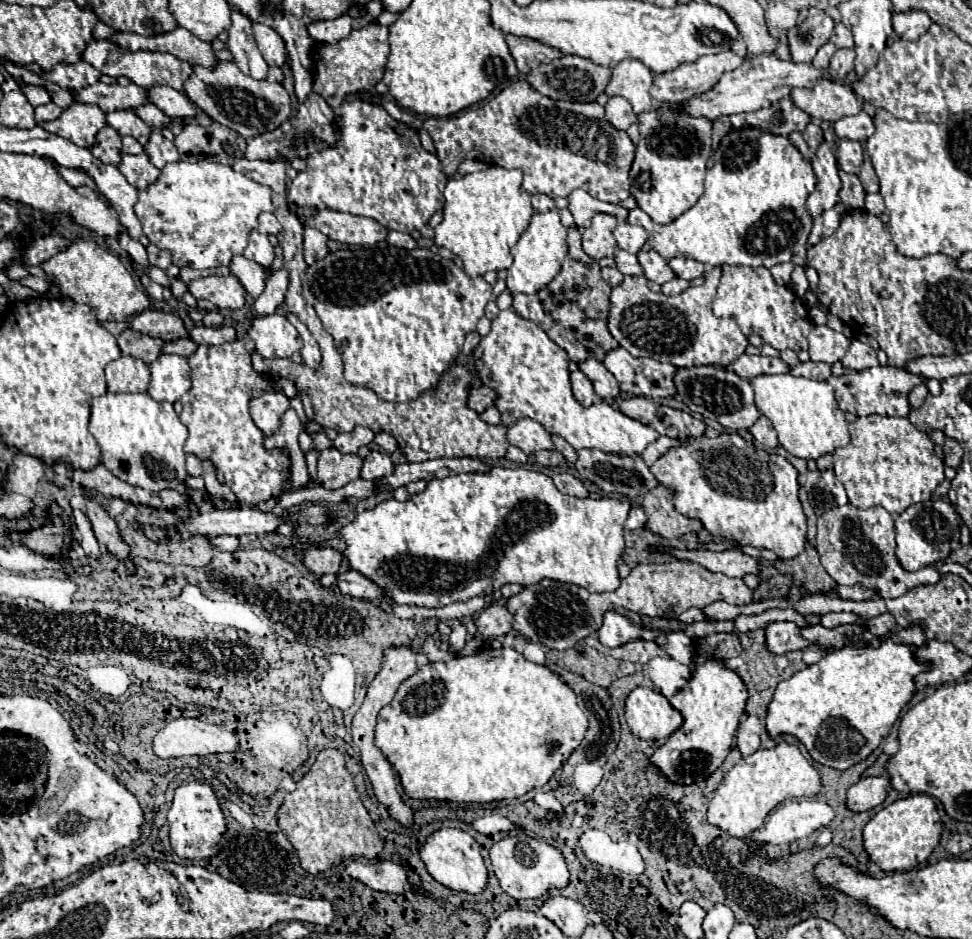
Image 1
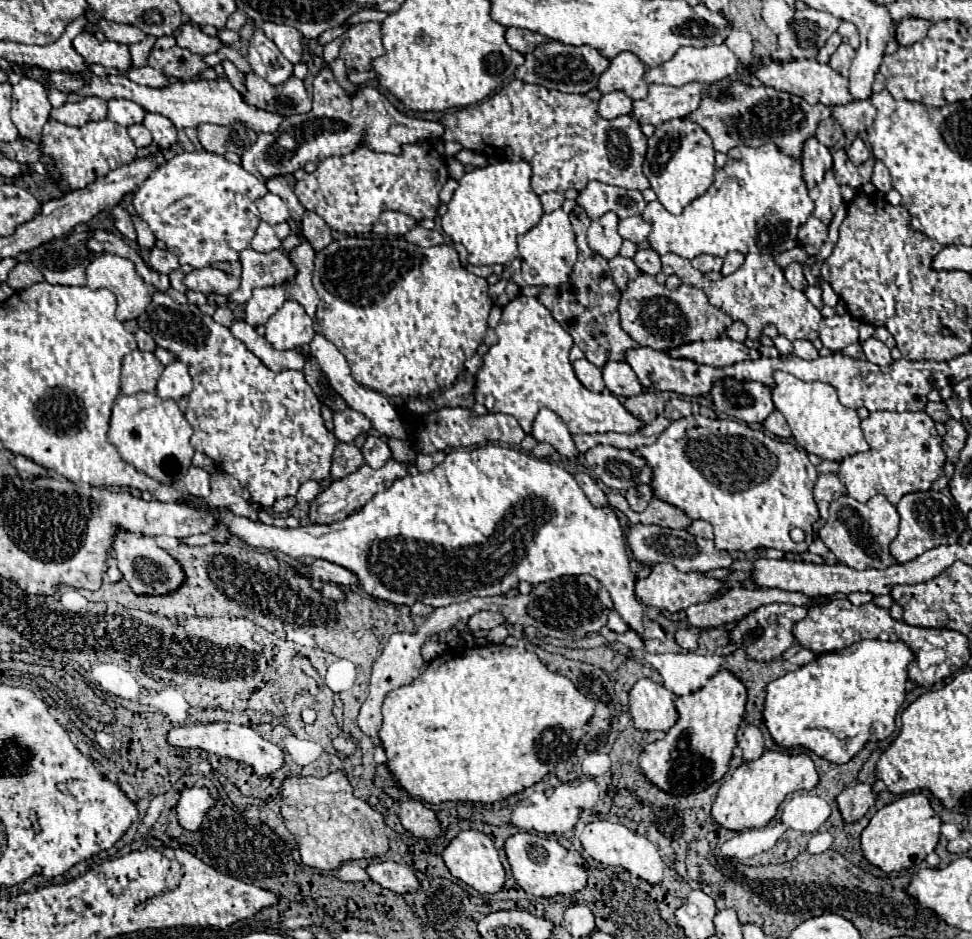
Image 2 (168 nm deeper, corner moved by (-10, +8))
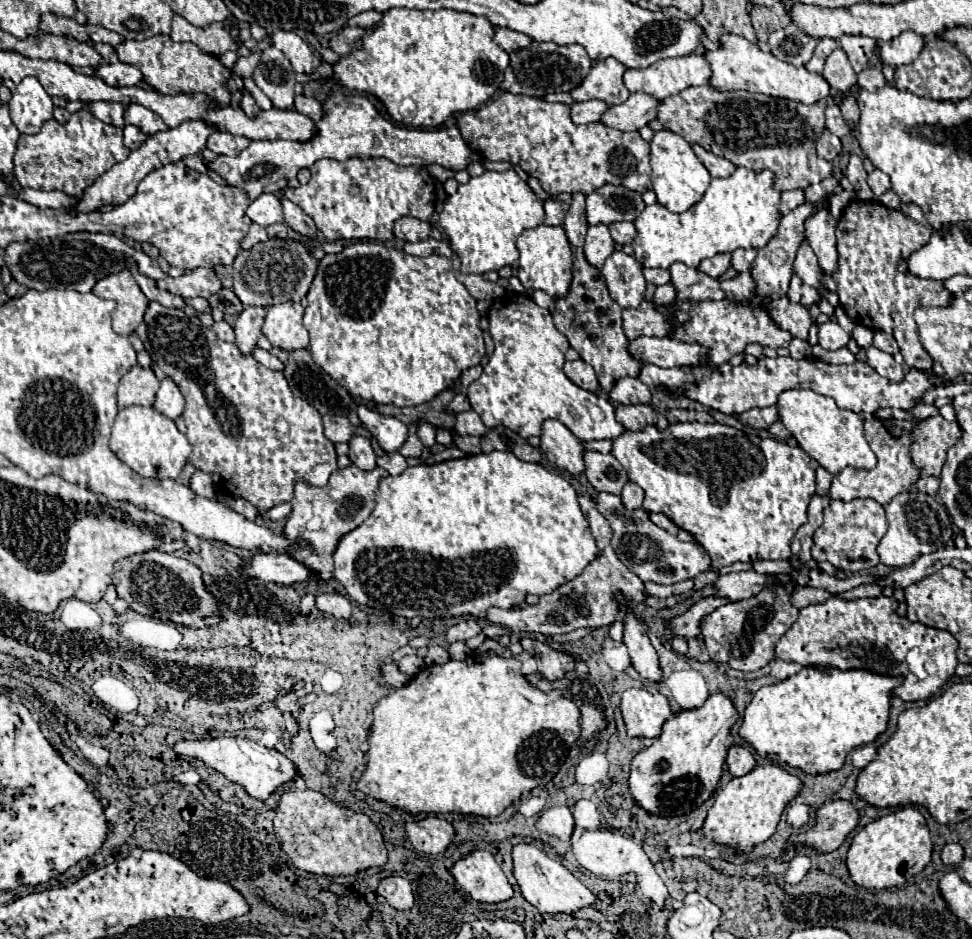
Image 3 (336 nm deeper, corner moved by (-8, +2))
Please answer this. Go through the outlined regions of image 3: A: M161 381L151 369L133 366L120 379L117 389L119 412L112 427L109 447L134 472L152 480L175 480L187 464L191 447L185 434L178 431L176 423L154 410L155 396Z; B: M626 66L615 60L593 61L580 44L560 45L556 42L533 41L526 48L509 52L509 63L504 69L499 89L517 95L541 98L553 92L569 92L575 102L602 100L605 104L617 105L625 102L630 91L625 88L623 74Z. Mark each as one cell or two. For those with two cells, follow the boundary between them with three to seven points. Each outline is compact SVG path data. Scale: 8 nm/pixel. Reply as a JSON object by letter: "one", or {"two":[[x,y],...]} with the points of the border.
{"A":{"two":[[152,407],[134,404],[119,409]]},"B":{"two":[[593,61],[587,73],[569,92]]}}

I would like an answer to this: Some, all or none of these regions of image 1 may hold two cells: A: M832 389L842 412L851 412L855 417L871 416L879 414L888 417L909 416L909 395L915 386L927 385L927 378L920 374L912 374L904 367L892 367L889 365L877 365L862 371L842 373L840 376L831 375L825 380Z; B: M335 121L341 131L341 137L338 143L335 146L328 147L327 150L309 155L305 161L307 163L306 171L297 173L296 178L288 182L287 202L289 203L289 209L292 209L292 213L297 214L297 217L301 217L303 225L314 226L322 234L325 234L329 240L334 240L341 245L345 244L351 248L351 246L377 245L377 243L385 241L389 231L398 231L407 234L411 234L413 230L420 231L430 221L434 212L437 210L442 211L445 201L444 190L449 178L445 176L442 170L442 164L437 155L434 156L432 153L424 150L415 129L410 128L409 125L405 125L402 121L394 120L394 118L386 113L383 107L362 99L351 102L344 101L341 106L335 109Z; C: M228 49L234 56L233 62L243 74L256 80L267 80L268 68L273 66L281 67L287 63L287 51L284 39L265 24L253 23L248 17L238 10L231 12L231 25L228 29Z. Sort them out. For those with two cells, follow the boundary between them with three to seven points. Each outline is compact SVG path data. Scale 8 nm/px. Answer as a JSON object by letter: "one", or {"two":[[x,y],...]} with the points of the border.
{"A":"one","B":{"two":[[289,205],[295,204],[313,209],[334,209],[336,211],[372,217],[388,231]]},"C":{"two":[[253,23],[253,38],[261,56],[269,66]]}}

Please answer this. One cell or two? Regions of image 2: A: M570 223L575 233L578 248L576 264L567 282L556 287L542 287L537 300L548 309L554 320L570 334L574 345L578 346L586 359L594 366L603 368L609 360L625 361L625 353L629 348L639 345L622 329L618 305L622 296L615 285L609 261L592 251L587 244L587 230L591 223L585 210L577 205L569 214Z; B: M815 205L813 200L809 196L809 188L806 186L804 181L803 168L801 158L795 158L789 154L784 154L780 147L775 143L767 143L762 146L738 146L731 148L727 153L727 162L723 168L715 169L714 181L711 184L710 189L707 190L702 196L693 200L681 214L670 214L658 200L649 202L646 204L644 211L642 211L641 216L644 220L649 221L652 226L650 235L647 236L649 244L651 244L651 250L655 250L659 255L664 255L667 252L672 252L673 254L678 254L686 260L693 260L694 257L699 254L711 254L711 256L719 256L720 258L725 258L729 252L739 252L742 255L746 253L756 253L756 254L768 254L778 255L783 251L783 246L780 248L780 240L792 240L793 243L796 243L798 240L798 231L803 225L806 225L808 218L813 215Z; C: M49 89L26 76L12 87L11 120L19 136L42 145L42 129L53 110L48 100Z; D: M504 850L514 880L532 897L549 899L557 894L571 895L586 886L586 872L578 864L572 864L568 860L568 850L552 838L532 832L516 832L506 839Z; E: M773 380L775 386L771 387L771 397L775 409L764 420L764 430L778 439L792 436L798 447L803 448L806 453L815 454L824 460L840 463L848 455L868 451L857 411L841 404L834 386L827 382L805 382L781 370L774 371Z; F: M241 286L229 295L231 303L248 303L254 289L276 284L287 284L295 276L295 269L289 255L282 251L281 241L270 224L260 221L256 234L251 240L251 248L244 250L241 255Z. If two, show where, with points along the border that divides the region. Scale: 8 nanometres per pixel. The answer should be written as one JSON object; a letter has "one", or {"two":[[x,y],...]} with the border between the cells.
{"A":"one","B":"one","C":"one","D":"one","E":{"two":[[775,409],[783,416],[791,435]]},"F":{"two":[[251,248],[263,252],[269,252],[273,249],[281,250]]}}

